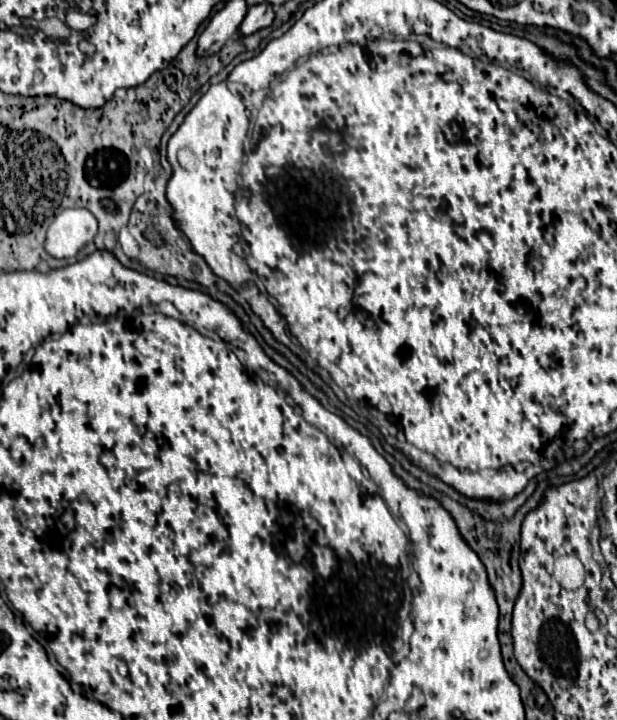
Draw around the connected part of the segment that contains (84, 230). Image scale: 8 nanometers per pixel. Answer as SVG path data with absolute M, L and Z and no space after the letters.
M86 208L62 210L46 234L46 252L54 258L76 256L98 232L98 220Z

